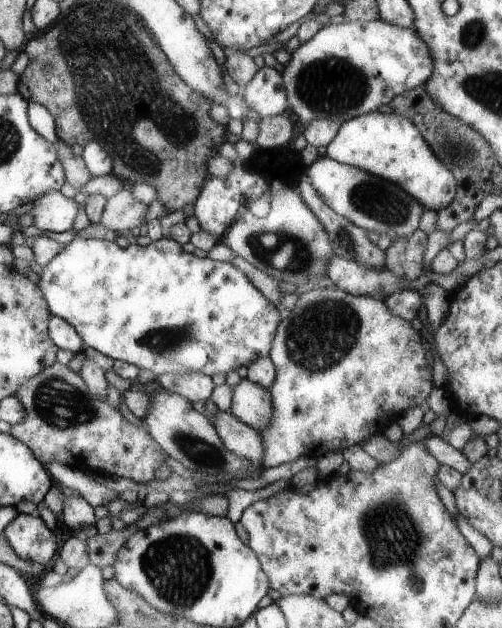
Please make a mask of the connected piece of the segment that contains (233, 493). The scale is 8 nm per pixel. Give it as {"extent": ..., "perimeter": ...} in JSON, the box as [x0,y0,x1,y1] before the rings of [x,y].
{"extent":[225,478,290,524],"perimeter":[[[281,478],[263,488],[253,491],[232,488],[227,494],[225,494],[229,500],[226,516],[229,518],[229,521],[232,521],[235,524],[237,521],[240,521],[245,508],[249,507],[254,501],[265,499],[274,495],[277,491],[284,490],[286,487],[290,486],[290,481],[285,481]]]}

